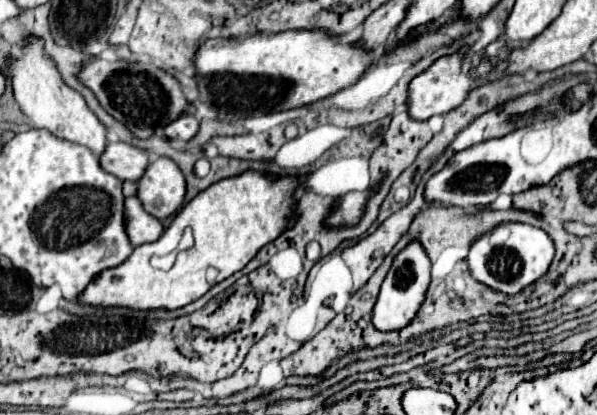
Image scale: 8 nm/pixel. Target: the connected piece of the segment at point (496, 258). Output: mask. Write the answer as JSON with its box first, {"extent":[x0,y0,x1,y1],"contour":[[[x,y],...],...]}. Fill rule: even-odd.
{"extent":[473,222,555,294],"contour":[[[521,222],[497,224],[493,232],[485,232],[485,236],[473,240],[473,278],[499,292],[517,294],[549,270],[553,256],[555,246],[541,228]]]}

